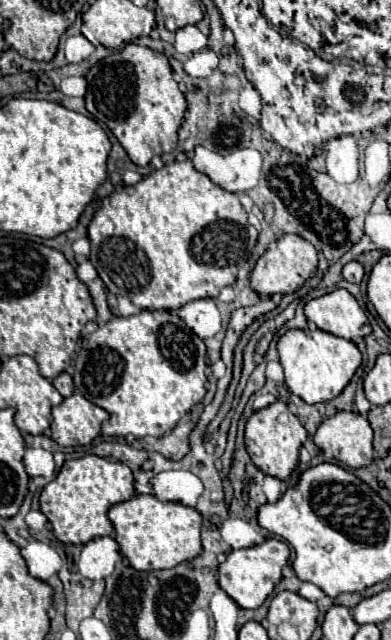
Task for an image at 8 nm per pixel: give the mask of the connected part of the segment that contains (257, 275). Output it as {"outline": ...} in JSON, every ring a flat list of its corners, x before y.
{"outline":[[285,234,277,242,273,242,257,260,251,272,251,288,263,296,289,294,289,292,295,292,299,286,303,286,303,282,315,274,315,268,317,268,315,246,311,246,311,242,307,242,297,234]]}

